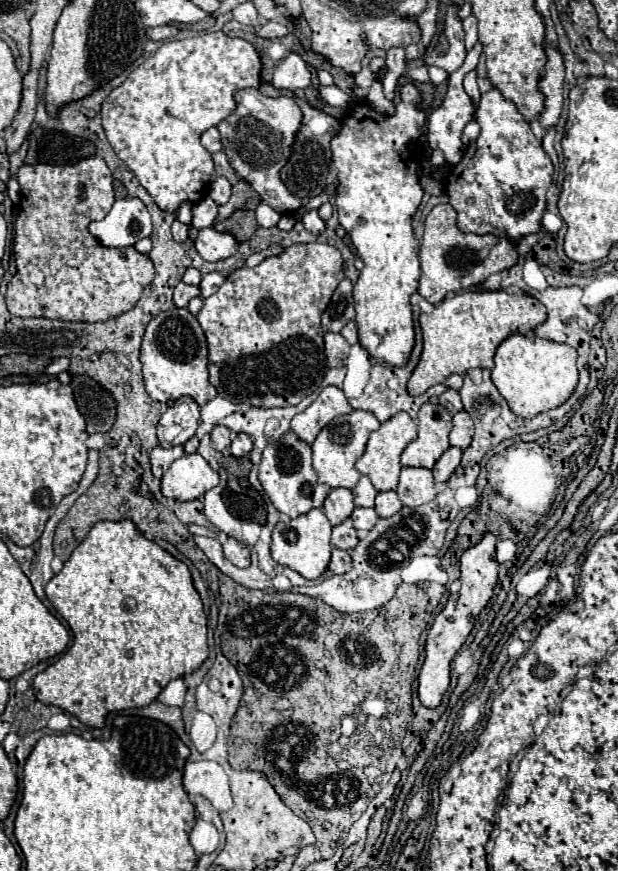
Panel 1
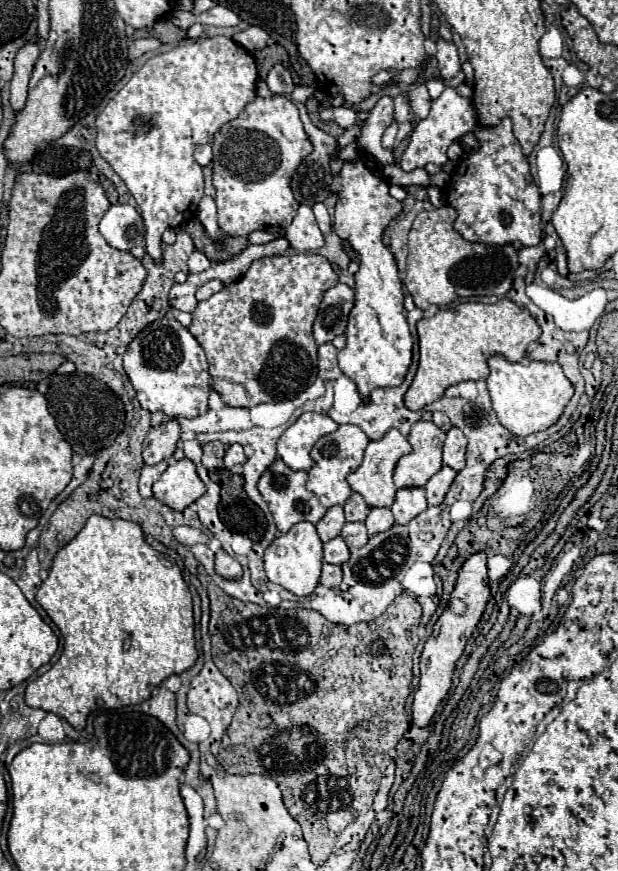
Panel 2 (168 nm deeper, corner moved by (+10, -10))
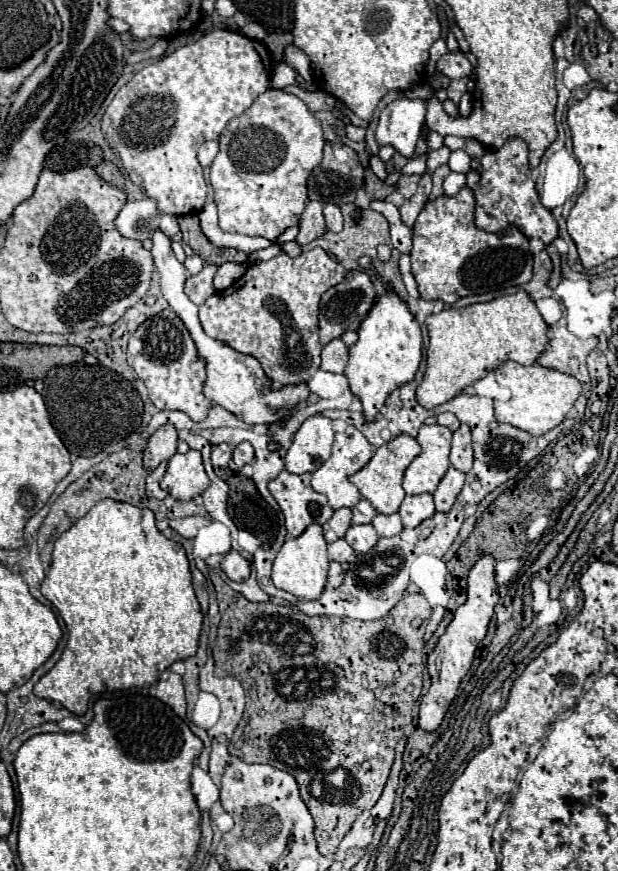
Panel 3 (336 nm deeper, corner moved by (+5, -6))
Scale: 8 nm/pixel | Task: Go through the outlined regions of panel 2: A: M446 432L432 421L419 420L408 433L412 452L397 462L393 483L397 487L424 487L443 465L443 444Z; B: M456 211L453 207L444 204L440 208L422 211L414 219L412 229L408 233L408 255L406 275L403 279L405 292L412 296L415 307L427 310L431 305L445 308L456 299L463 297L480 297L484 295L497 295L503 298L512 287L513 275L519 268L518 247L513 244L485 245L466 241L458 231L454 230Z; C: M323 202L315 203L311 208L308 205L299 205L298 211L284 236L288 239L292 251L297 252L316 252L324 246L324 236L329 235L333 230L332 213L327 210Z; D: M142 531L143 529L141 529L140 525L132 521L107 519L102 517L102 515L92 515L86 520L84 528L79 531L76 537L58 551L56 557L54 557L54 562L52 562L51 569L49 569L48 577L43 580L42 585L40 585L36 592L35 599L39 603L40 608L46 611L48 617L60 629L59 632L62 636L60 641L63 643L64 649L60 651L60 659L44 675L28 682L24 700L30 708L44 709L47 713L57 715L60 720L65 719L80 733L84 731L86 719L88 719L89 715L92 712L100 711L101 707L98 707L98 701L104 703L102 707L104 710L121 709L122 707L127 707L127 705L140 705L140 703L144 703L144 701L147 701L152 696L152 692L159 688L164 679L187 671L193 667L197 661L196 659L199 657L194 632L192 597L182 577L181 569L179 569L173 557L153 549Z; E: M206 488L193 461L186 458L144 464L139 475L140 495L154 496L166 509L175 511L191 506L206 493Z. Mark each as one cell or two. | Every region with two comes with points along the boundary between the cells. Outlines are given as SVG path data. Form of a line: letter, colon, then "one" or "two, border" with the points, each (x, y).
A: one
B: one
C: two, border (311, 208), (317, 226), (324, 235)
D: one
E: two, border (169, 460), (165, 469), (152, 485), (153, 495)

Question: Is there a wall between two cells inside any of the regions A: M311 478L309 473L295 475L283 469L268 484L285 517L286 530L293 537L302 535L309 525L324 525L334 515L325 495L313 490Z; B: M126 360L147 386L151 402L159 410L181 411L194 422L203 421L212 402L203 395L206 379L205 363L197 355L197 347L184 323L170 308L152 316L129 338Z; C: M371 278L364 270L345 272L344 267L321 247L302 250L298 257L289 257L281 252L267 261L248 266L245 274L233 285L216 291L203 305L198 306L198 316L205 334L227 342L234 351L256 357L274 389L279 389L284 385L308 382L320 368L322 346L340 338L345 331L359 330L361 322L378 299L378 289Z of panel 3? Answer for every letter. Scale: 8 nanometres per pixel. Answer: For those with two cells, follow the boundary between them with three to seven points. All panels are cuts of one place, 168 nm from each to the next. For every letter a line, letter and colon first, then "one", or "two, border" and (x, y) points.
A: one
B: one
C: two, border (345, 272), (341, 280), (331, 286), (320, 297), (318, 303), (318, 334), (322, 345)

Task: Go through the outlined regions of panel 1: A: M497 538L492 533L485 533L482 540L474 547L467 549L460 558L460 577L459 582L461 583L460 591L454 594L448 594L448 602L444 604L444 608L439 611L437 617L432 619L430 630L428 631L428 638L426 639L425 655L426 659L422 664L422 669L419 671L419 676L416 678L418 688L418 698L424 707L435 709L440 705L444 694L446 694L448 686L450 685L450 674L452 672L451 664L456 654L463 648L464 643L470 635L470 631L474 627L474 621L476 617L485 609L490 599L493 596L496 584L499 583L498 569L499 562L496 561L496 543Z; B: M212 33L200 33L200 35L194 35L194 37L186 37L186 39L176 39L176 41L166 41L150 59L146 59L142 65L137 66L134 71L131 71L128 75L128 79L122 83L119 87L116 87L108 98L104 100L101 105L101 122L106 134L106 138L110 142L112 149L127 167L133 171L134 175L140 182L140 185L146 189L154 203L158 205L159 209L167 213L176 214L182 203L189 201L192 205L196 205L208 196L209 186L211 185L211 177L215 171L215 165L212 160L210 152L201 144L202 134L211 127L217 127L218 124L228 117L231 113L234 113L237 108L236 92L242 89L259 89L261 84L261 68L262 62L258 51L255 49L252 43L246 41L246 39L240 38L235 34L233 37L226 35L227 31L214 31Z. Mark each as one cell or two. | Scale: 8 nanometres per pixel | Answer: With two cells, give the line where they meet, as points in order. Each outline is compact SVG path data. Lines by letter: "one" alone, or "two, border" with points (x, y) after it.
A: one
B: one

